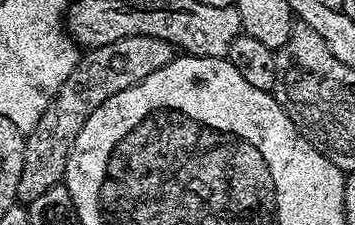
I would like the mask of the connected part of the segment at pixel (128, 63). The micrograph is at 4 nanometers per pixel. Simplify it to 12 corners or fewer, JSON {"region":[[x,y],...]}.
{"region":[[125,36],[88,49],[26,135],[18,201],[60,185],[85,120],[174,62]]}

